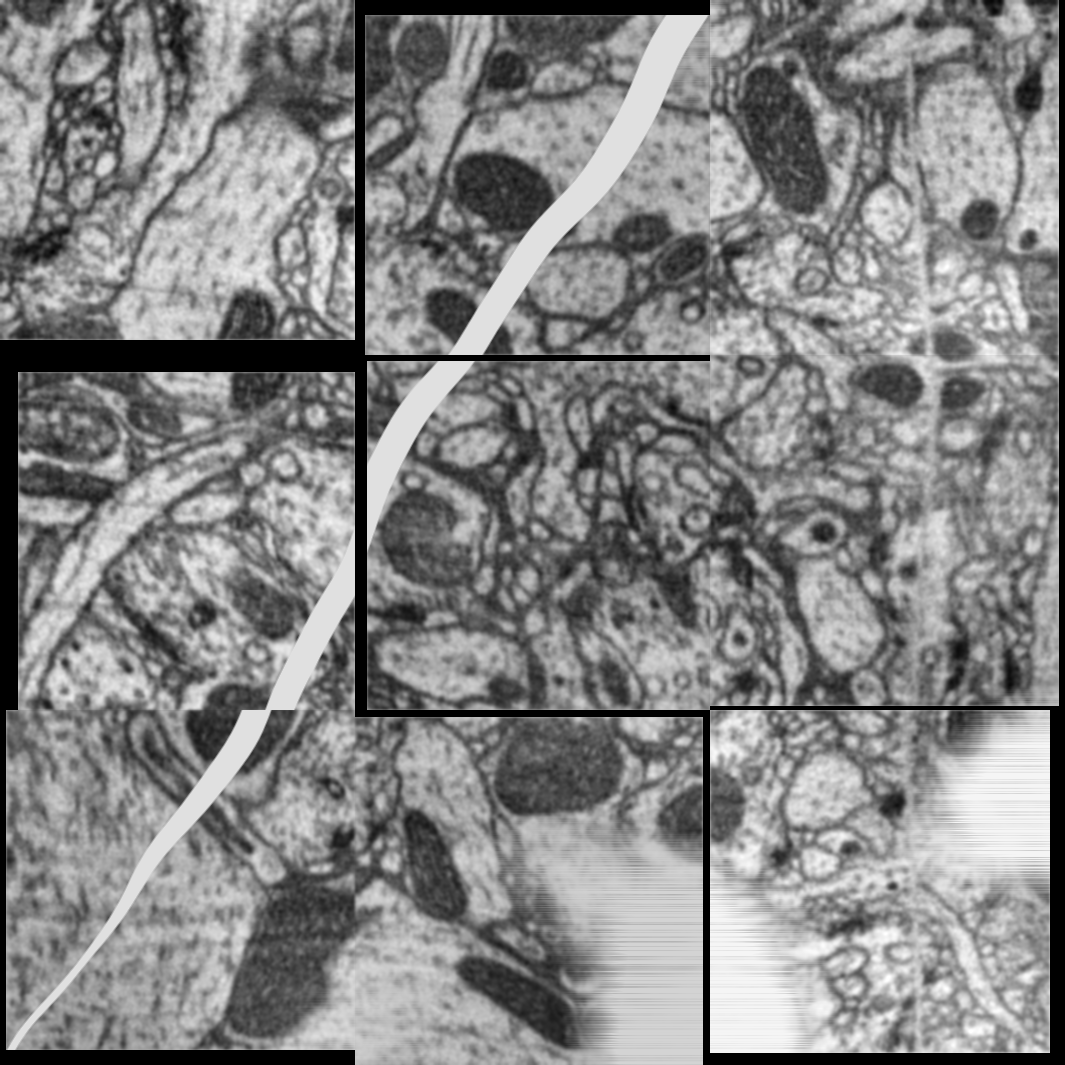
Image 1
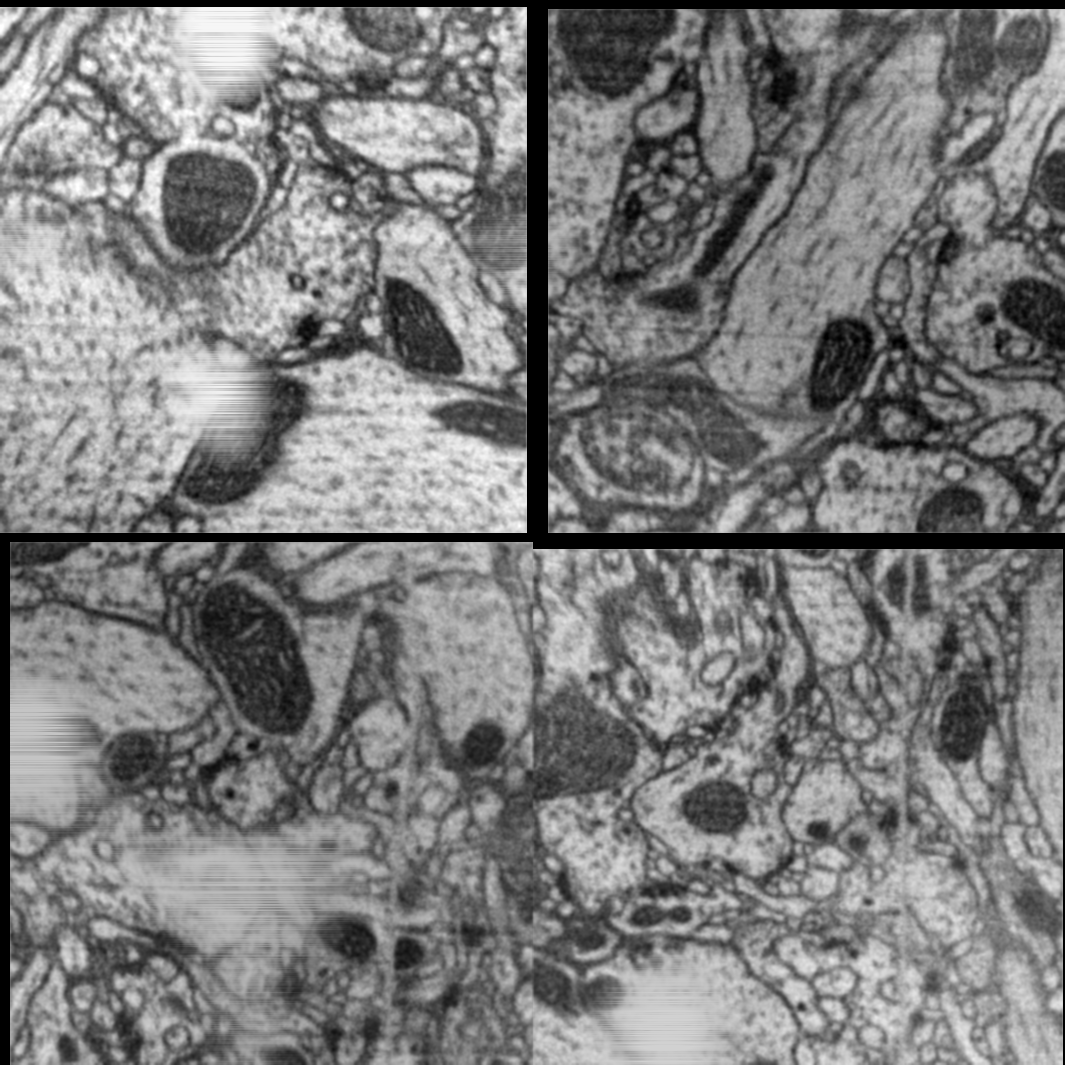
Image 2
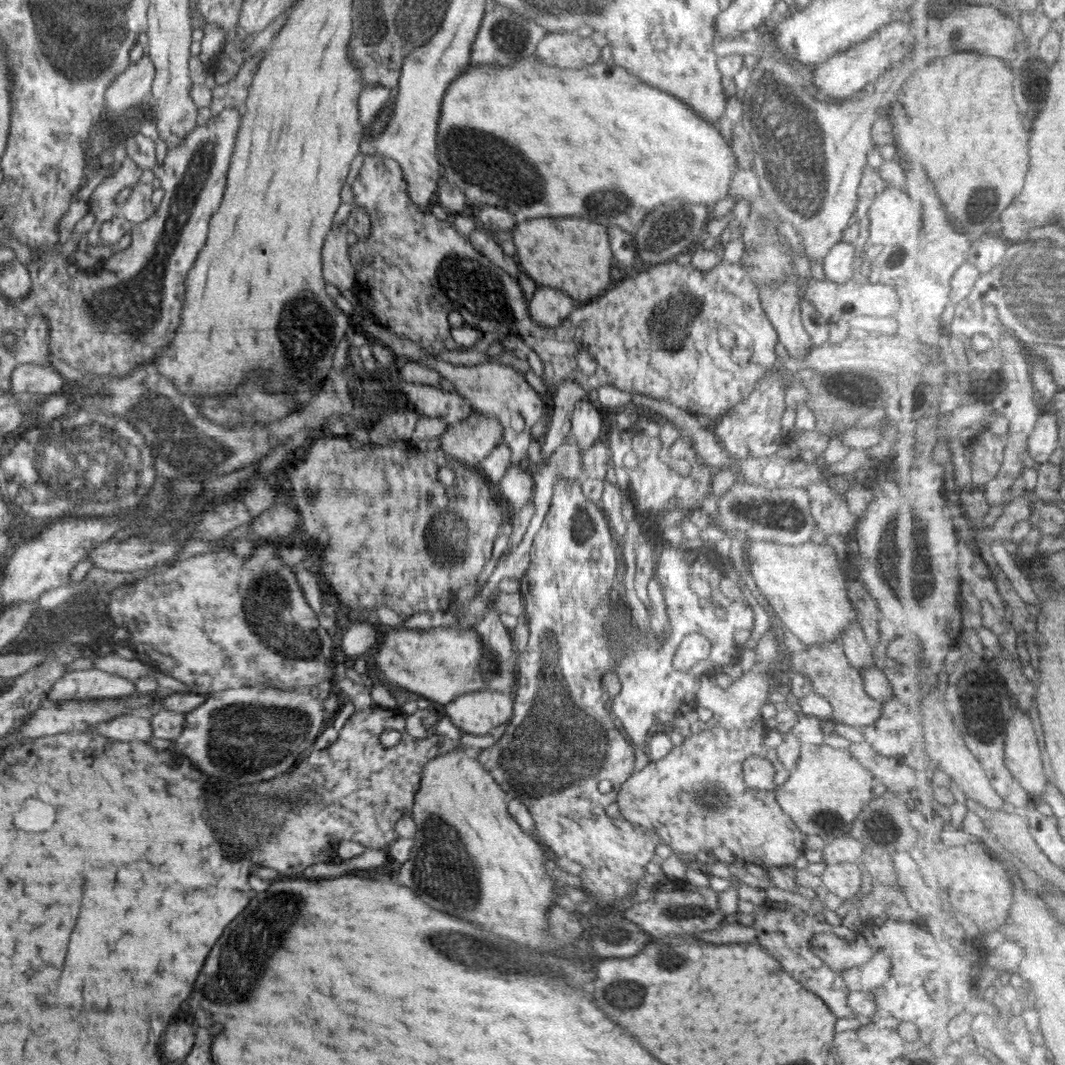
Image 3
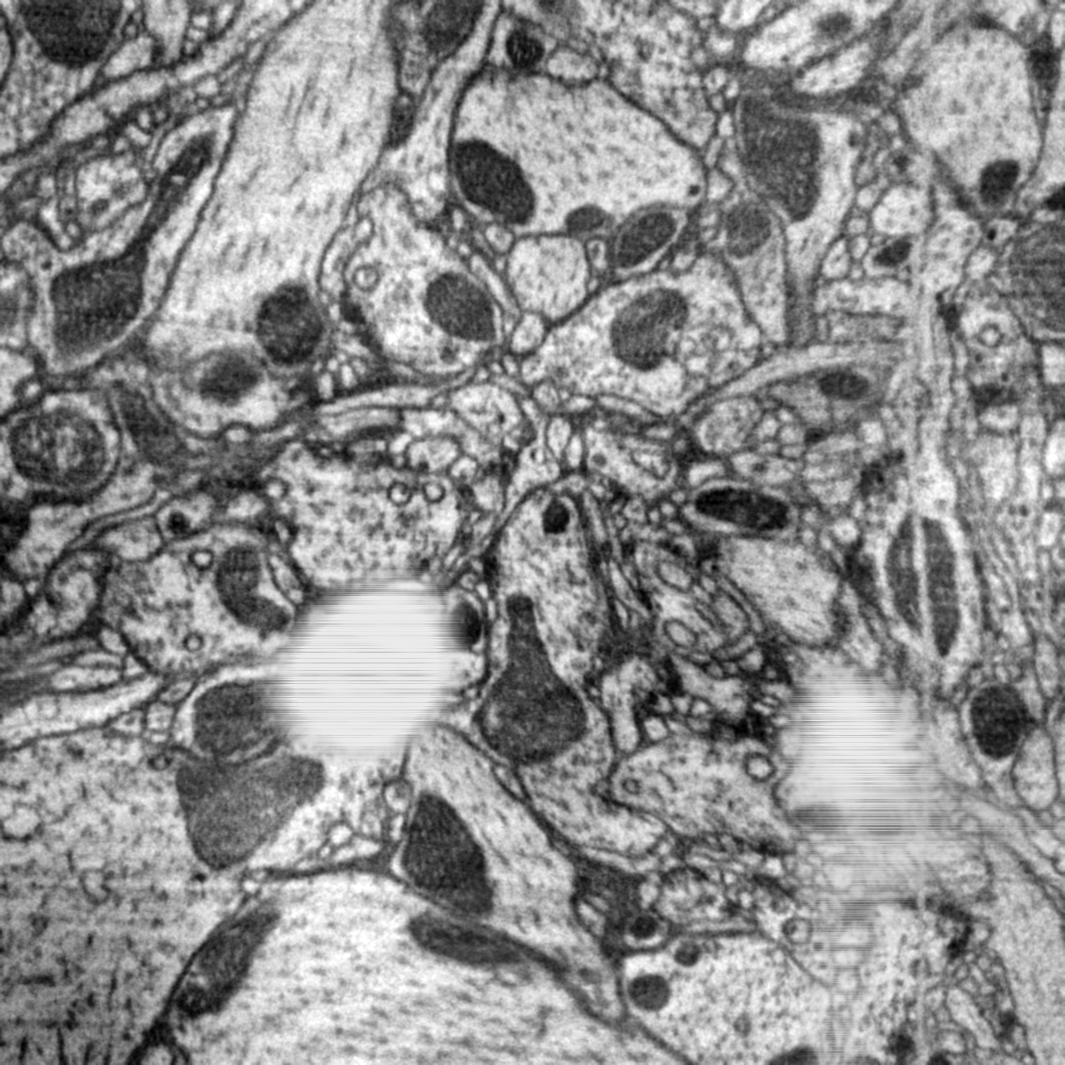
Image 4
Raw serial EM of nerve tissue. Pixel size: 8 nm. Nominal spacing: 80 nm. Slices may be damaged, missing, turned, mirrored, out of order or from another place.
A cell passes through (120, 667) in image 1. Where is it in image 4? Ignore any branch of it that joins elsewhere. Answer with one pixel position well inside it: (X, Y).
(70, 679)

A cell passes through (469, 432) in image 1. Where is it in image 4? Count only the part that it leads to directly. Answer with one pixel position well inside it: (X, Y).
(436, 454)

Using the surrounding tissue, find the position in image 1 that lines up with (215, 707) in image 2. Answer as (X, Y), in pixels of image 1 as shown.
(752, 196)

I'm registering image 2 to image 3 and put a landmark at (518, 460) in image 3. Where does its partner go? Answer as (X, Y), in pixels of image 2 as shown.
(1044, 460)

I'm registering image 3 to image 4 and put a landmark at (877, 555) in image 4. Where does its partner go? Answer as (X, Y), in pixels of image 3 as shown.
(868, 540)

